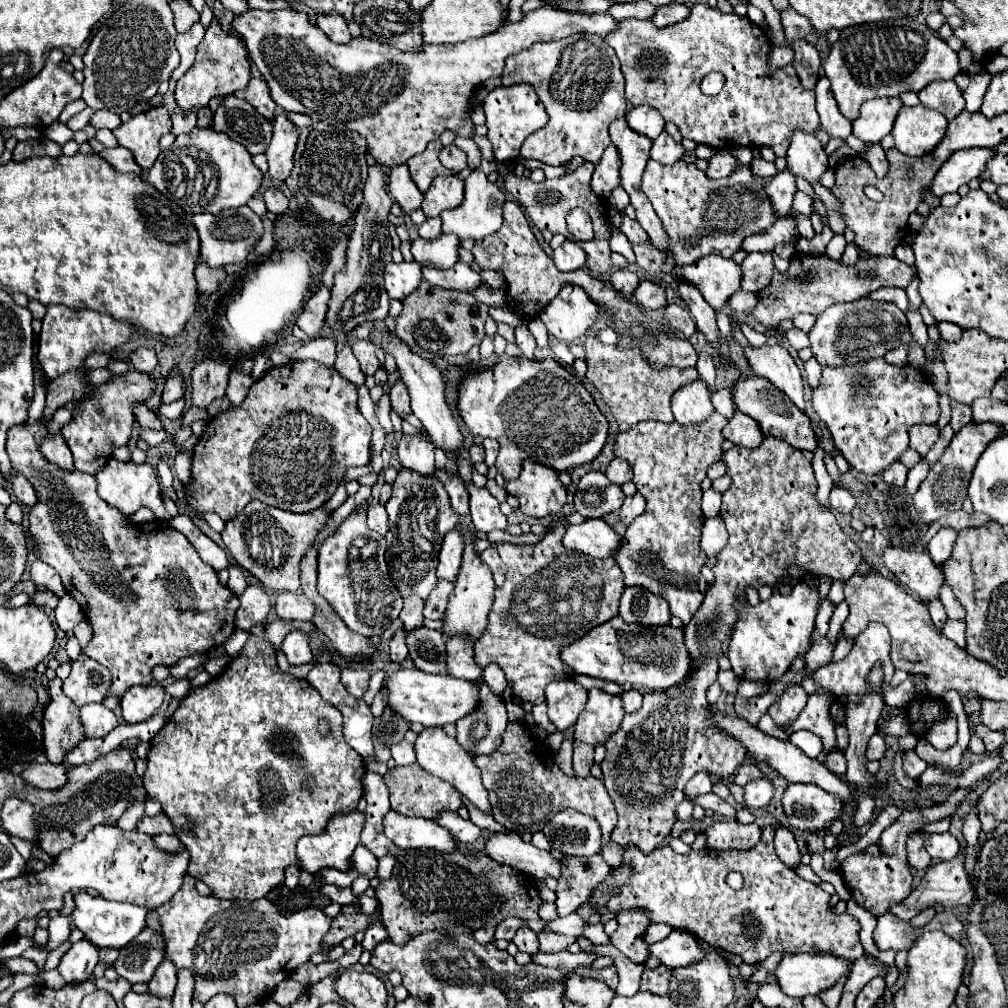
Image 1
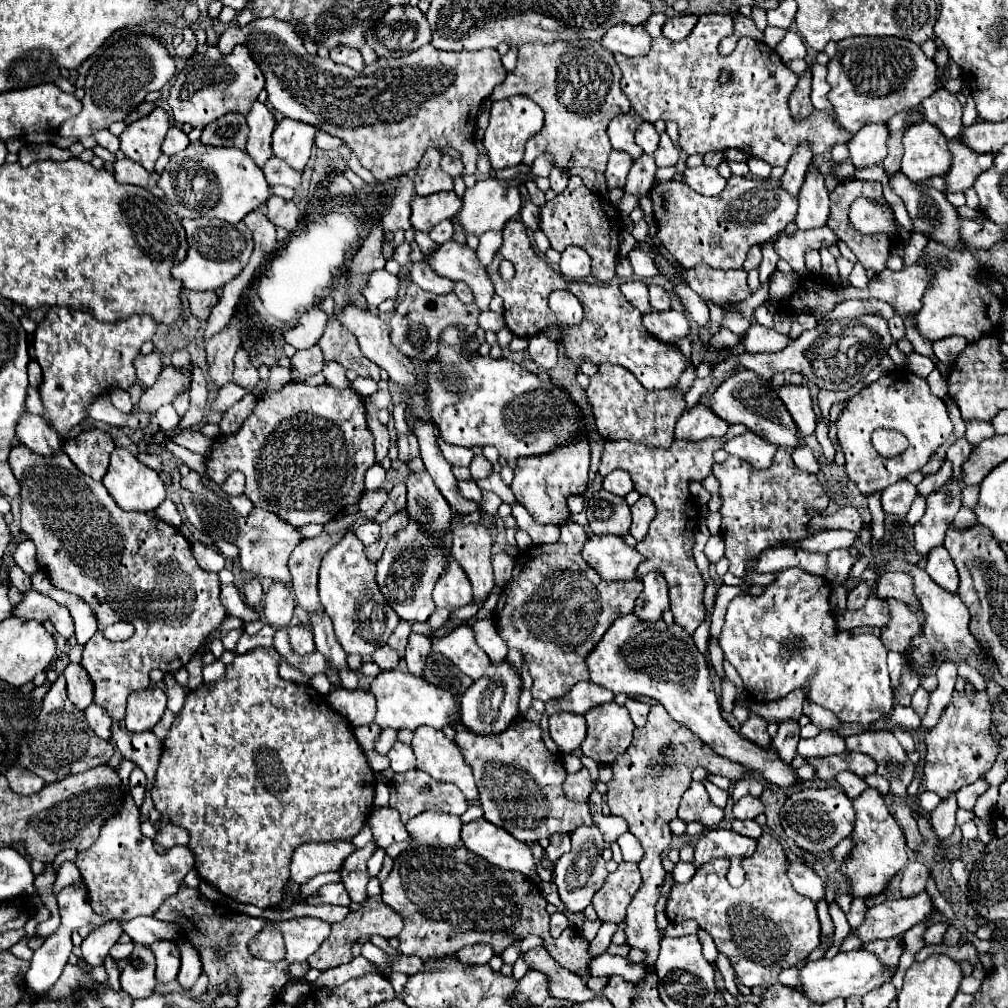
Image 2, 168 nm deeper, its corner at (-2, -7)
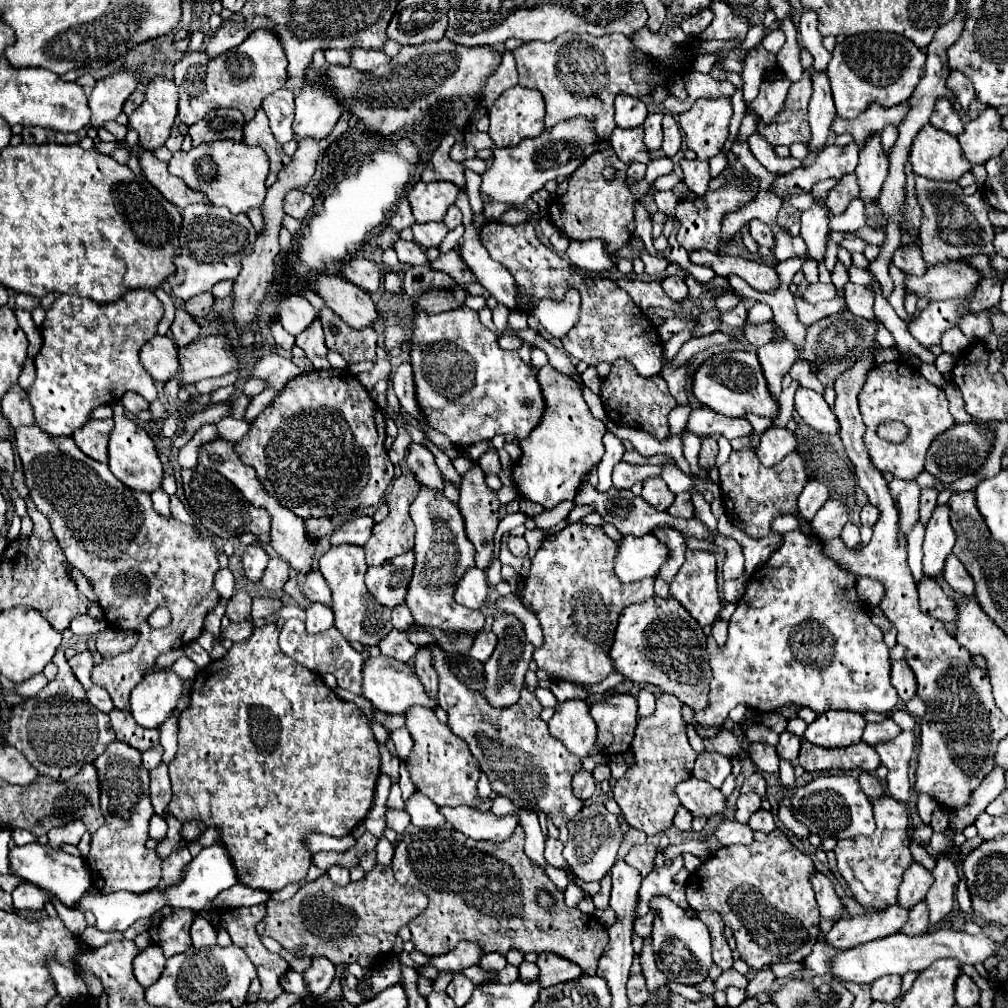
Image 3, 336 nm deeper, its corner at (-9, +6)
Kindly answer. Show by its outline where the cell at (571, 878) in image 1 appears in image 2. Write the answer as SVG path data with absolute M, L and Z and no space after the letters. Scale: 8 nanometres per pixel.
M584 825L584 827L578 827L576 831L570 833L570 841L572 841L570 853L562 855L556 863L554 883L558 885L560 899L566 903L566 909L572 913L580 913L592 903L594 893L604 885L604 879L608 875L606 863L602 859L604 839L602 839L602 833L596 825L590 825L590 827Z

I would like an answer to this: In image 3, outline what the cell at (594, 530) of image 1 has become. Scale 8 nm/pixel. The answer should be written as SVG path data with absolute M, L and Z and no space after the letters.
M653 534L621 536L615 554L615 574L621 582L635 582L645 576L655 576L667 560L665 544Z

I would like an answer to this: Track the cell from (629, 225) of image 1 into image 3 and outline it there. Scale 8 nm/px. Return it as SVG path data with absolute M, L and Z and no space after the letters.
M643 252L643 254L641 254L641 260L645 262L645 272L647 272L651 278L661 276L661 274L665 272L665 268L669 266L667 260L663 260L663 258L659 258L659 256L651 256L649 252Z

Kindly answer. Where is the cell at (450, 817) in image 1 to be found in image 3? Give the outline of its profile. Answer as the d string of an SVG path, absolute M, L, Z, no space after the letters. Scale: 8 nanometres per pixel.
M421 792L409 798L405 810L411 816L411 824L415 824L417 828L443 828L447 824L445 816L439 812L439 806Z

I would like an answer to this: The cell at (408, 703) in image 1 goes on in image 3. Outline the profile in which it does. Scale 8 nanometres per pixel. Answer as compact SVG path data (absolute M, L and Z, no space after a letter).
M385 656L365 660L363 696L367 700L371 700L371 704L385 714L405 714L409 710L409 706L415 706L415 704L427 706L431 710L435 710L439 706L439 702L425 692L425 686L421 684L421 680L417 678L417 674L413 672L413 668L409 664L393 660L393 658L385 658Z

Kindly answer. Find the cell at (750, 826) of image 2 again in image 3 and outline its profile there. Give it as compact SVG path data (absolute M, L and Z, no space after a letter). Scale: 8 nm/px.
M757 810L751 818L749 818L749 826L751 826L751 830L759 830L759 832L773 832L775 830L775 822L773 822L773 816L771 816L771 812L767 812L767 810Z

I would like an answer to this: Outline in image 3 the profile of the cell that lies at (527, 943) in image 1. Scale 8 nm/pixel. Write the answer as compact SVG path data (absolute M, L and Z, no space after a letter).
M541 952L537 958L537 966L541 970L539 980L543 988L561 984L561 982L569 982L569 980L579 980L579 976L583 976L583 970L577 964L553 952Z

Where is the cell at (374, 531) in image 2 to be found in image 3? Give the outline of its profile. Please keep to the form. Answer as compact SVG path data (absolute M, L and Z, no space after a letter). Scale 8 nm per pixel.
M357 516L355 520L345 522L339 530L333 532L331 544L359 544L359 546L363 546L371 536L373 524L375 524L375 520L371 516Z

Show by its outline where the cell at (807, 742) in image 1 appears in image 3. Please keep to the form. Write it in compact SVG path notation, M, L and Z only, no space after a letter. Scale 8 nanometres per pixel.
M823 712L809 724L803 738L815 746L845 748L861 742L865 720L859 712Z

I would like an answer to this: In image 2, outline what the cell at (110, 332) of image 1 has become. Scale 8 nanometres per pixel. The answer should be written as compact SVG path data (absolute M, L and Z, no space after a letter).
M52 307L44 321L34 331L36 361L42 367L42 383L38 387L44 403L46 423L62 437L68 439L68 431L78 425L90 407L90 403L104 395L108 387L116 385L124 391L136 383L134 357L140 353L142 343L150 341L156 333L156 321L150 315L132 315L116 323L102 323L90 313L80 309Z

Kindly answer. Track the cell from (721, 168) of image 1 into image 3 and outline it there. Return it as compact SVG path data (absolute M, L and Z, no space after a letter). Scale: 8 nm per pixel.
M681 160L681 168L683 168L683 182L687 184L687 188L697 196L705 194L711 182L709 162L707 160Z

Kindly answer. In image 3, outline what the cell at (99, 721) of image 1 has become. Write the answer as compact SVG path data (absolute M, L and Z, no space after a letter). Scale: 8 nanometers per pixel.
M91 686L91 688L87 690L87 698L89 698L89 702L91 702L97 710L101 710L101 712L105 712L105 714L109 714L109 712L113 710L111 696L109 696L109 692L107 692L105 688L101 688L101 686Z

